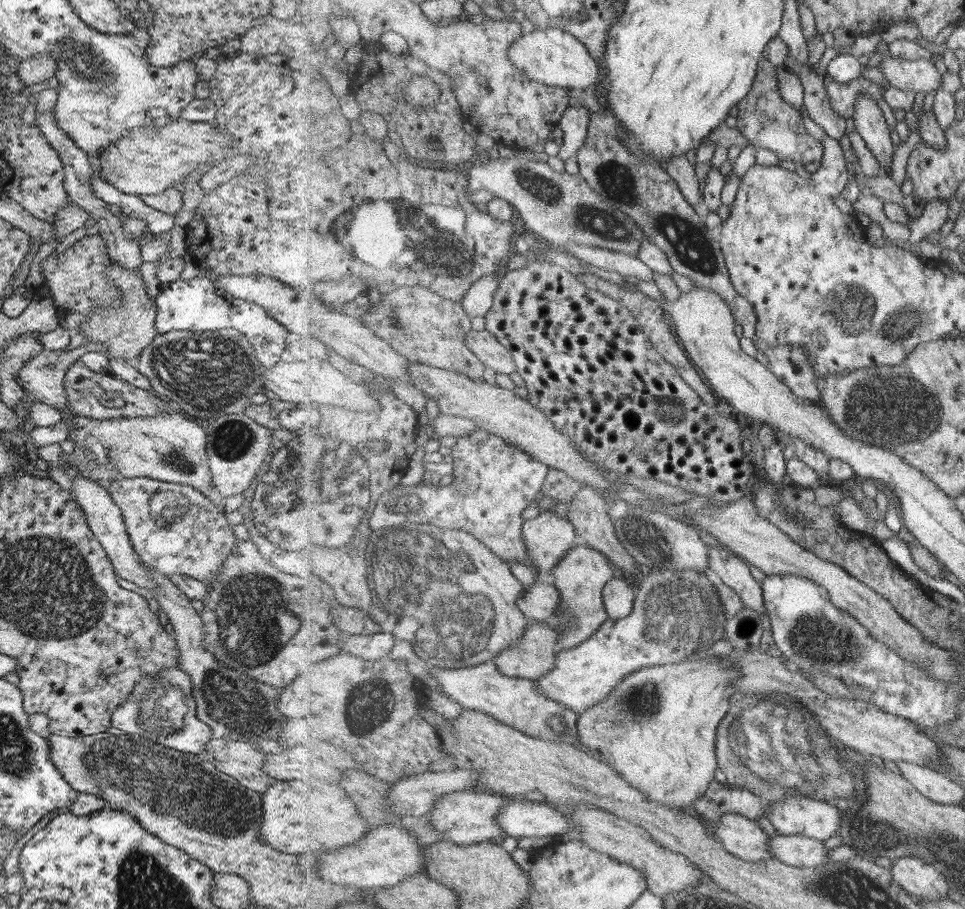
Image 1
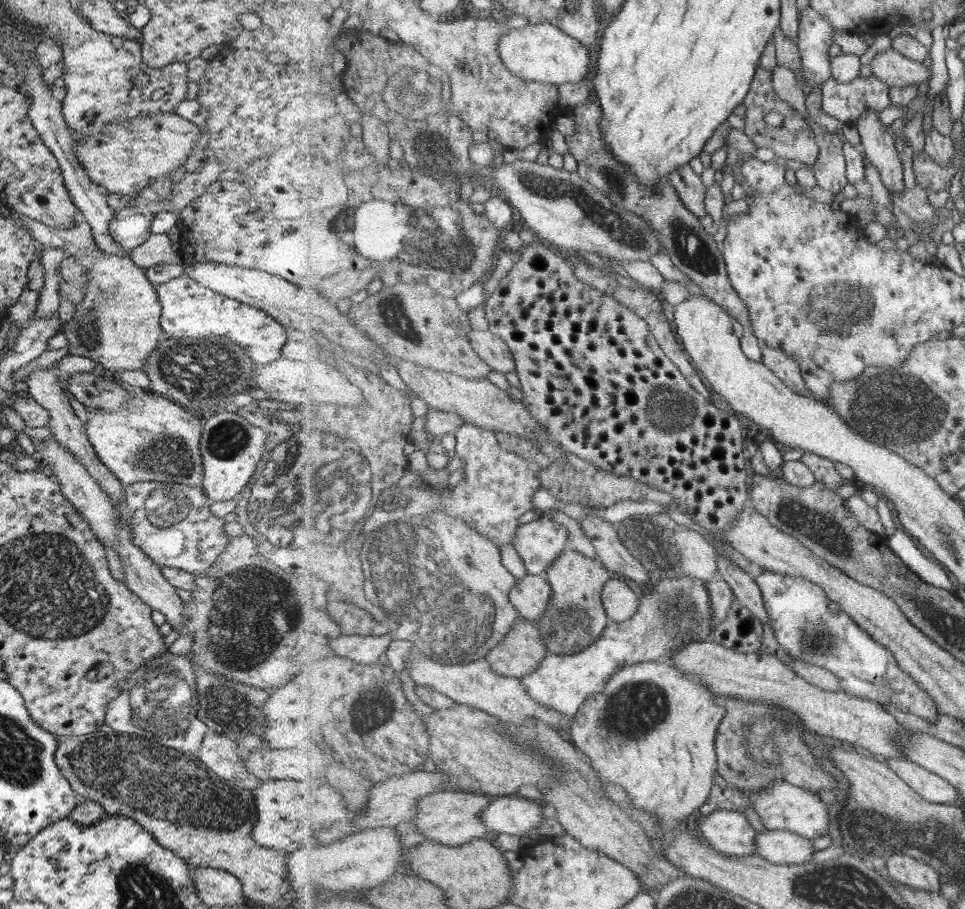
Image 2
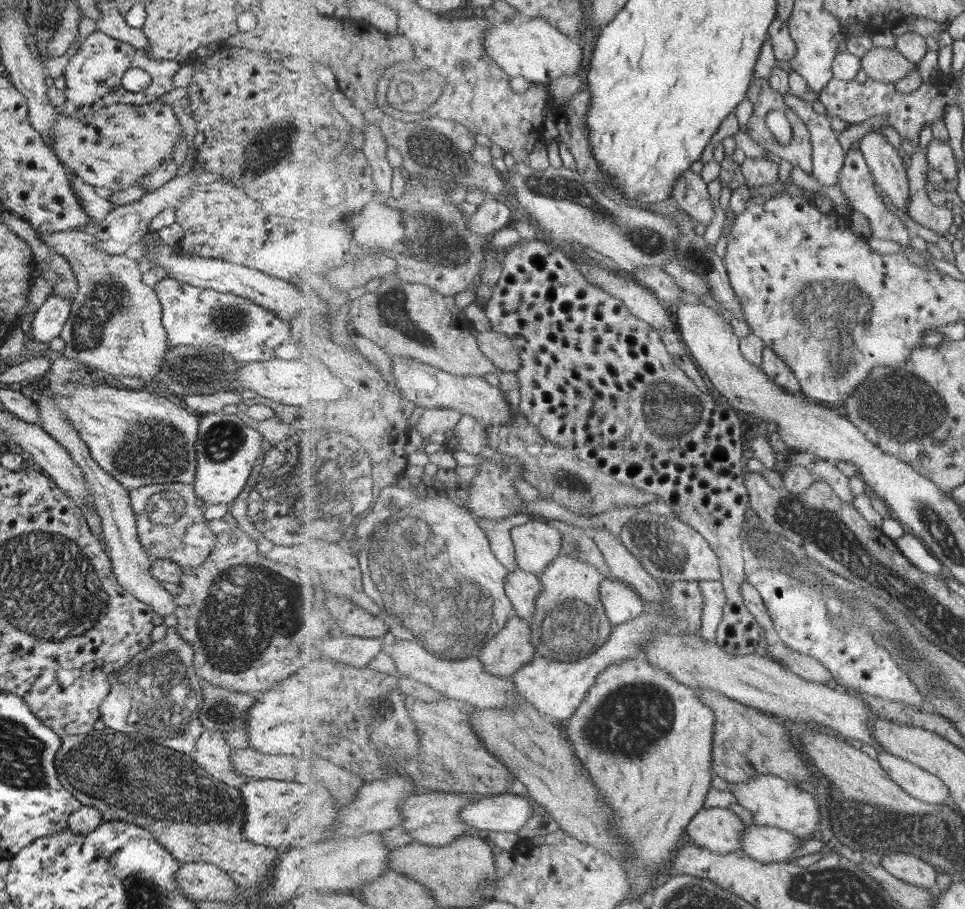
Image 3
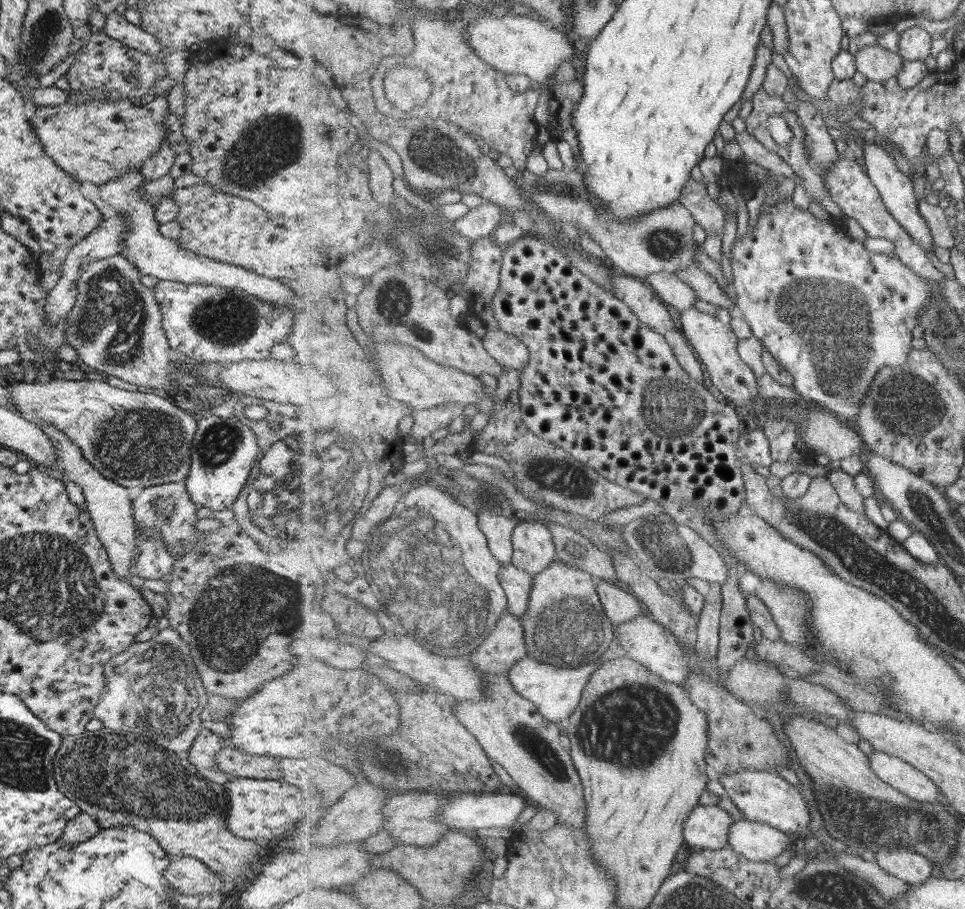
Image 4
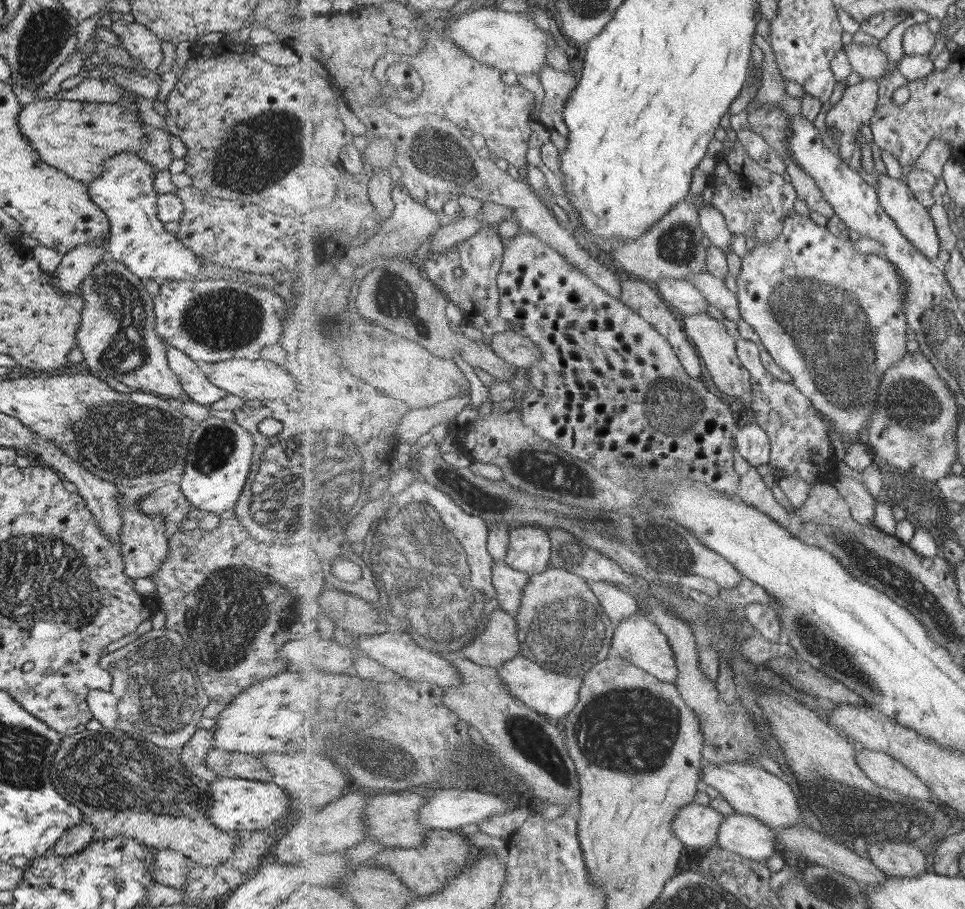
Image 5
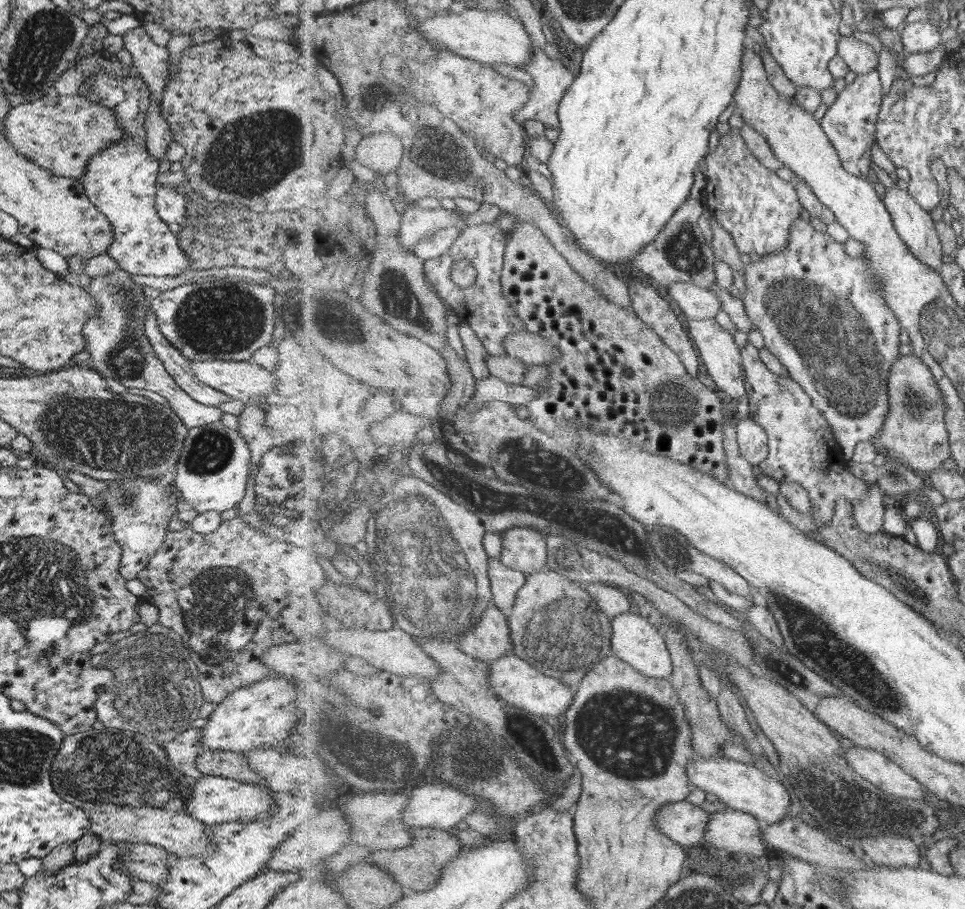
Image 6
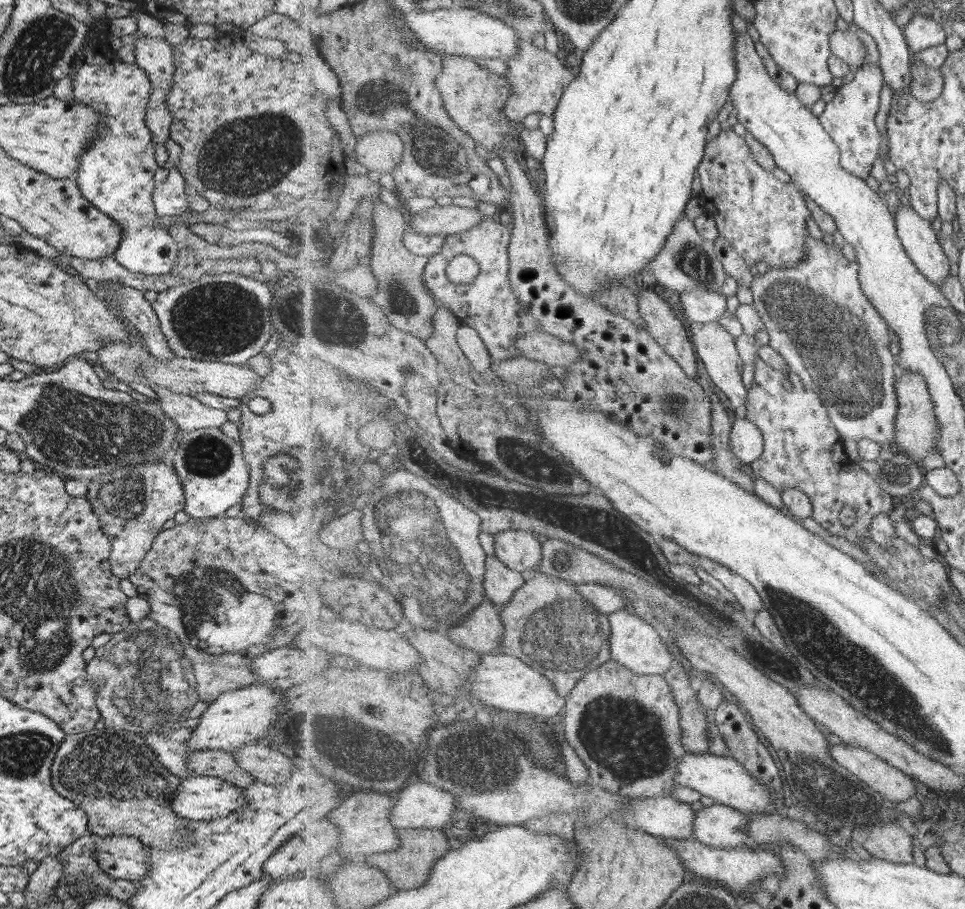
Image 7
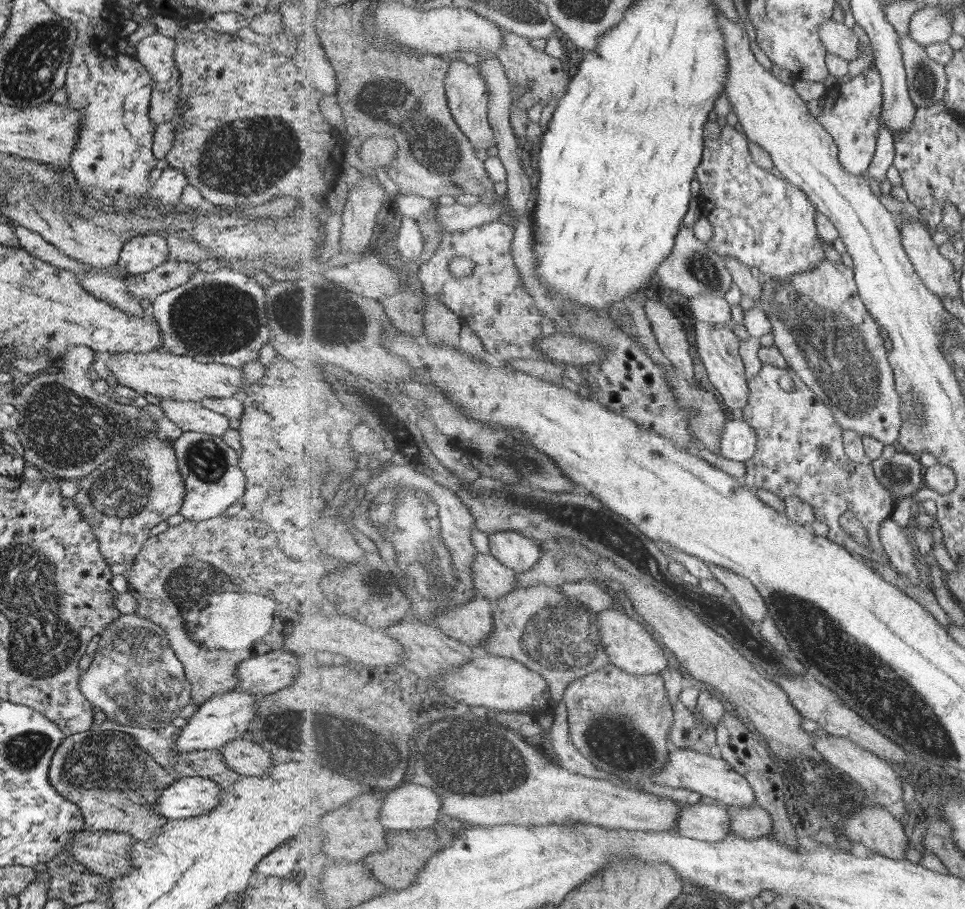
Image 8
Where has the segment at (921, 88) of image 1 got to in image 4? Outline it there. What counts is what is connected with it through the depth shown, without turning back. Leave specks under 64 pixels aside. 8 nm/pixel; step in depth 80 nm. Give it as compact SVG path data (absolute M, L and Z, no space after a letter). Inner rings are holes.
M865 46L856 56L858 71L869 81L885 81L895 78L904 67L905 58L900 52L877 46Z

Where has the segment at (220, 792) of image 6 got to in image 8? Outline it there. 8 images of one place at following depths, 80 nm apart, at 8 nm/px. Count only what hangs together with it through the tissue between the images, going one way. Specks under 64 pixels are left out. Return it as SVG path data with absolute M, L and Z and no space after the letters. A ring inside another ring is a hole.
M181 777L160 790L150 809L167 820L205 814L220 804L220 786L203 777Z

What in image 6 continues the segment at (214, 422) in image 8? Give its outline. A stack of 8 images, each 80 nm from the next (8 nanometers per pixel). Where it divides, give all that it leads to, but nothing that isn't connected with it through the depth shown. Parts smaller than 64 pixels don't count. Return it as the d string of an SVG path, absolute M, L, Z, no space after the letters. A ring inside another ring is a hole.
M122 269L109 272L105 276L90 278L87 292L98 304L97 312L82 326L85 339L85 352L89 353L89 367L102 377L113 378L127 388L143 388L163 396L171 409L187 428L206 425L219 421L223 412L214 404L205 405L195 402L181 389L162 362L155 356L149 340L144 334L144 318L149 301L143 295L143 288L137 286L131 275Z

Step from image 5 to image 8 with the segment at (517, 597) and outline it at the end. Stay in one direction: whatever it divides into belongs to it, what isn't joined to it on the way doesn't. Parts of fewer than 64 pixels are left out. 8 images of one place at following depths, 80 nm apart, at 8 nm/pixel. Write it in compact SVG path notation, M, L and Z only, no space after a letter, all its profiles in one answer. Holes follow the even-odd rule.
M479 553L474 560L476 588L482 596L493 602L516 588L518 575L516 570L503 564L491 553Z

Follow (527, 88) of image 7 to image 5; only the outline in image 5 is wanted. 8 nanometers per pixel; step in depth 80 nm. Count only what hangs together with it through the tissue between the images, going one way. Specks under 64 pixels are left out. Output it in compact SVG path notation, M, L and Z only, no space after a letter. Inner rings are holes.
M544 66L539 70L539 81L542 84L544 97L538 117L533 117L539 122L545 122L549 128L554 128L559 134L567 138L571 131L565 122L563 113L567 101L578 87L578 81L571 71L555 70L551 66Z

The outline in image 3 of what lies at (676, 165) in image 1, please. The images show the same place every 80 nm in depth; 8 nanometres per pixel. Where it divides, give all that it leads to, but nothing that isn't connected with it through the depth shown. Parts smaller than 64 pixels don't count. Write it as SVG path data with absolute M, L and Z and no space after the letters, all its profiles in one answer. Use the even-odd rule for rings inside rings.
M688 170L675 183L673 198L680 208L689 214L695 222L711 226L715 220L715 207L709 195L707 183L699 174Z

